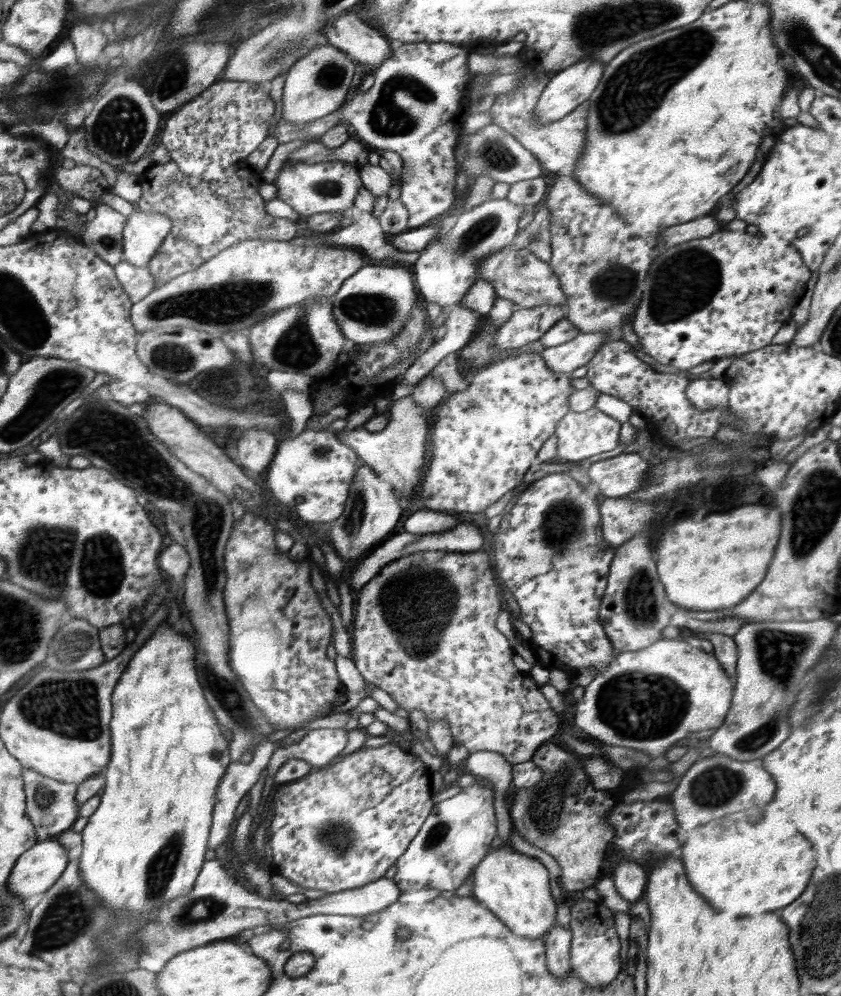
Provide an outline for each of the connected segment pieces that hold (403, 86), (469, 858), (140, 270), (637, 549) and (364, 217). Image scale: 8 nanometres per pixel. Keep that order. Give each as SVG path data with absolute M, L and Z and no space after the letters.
M424 41L396 44L394 54L373 71L376 80L370 90L366 92L358 90L358 93L352 99L345 101L336 112L314 120L314 123L306 124L306 126L296 126L283 119L273 121L266 137L276 136L278 144L296 139L318 140L327 130L334 128L340 122L351 124L357 136L369 149L380 152L393 150L400 154L403 160L403 172L399 199L408 209L407 229L423 226L435 216L446 212L456 200L457 193L454 187L456 186L457 160L454 150L465 128L464 123L468 117L469 107L472 106L468 93L474 77L468 70L470 51L469 48L448 43Z
M475 781L474 784L464 787L455 796L434 804L430 814L426 817L416 836L410 841L404 854L398 857L395 862L397 871L393 879L394 883L398 885L398 889L406 892L408 884L412 884L418 888L438 888L455 892L460 884L468 882L475 866L498 841L497 818L493 806L494 794L493 789L485 788L484 785Z
M126 261L113 266L116 269L117 279L121 287L129 294L134 303L140 302L154 289L154 276L147 266L138 267Z
M648 528L610 553L607 587L598 608L598 619L614 648L621 652L637 651L662 639L662 630L667 628L671 617L671 613L664 608L666 592L656 574L650 534Z
M362 212L355 215L352 223L342 226L340 231L314 241L330 247L348 247L361 252L364 250L372 260L394 260L412 268L420 257L420 251L403 253L394 246L388 246L384 233L377 216L372 215L372 212Z

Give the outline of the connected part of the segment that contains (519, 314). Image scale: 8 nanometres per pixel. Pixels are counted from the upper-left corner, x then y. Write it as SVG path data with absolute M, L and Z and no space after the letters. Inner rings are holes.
M542 304L534 308L516 307L510 319L498 326L494 331L494 348L498 350L514 350L514 348L525 347L528 344L538 342L539 338L554 326L554 323L565 318L566 309L562 306L552 306L552 304Z

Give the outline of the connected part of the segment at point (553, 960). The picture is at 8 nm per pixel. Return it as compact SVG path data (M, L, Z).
M555 921L553 928L543 938L547 968L551 974L561 980L567 978L568 974L572 974L569 964L572 936L568 928L563 928Z

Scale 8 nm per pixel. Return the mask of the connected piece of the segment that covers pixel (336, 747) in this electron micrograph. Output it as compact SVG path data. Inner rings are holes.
M320 728L310 730L299 742L287 748L278 748L268 761L266 766L268 775L274 778L276 771L282 767L282 763L290 757L302 759L312 766L324 767L339 754L348 744L348 732L346 729Z

